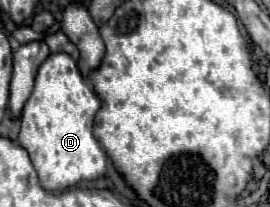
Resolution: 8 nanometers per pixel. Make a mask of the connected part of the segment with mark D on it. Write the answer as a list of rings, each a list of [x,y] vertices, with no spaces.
[[[51,53],[41,63],[33,93],[23,105],[19,145],[27,149],[43,189],[65,191],[105,173],[107,157],[99,141],[93,137],[93,117],[101,105],[103,101],[87,85],[71,55]]]

